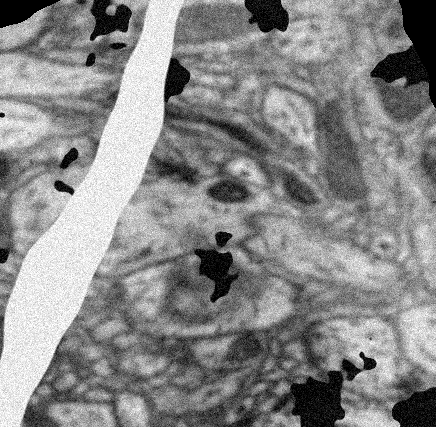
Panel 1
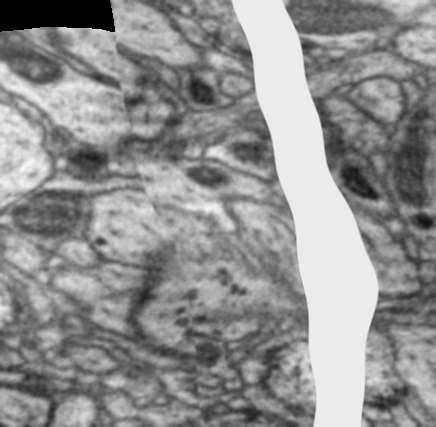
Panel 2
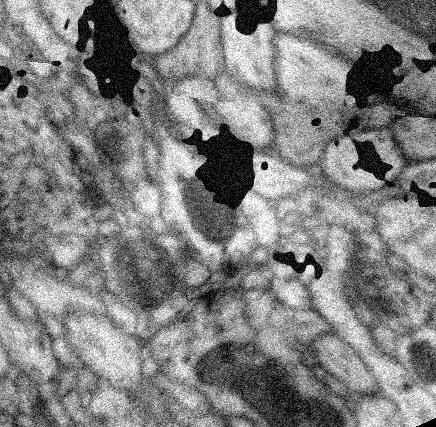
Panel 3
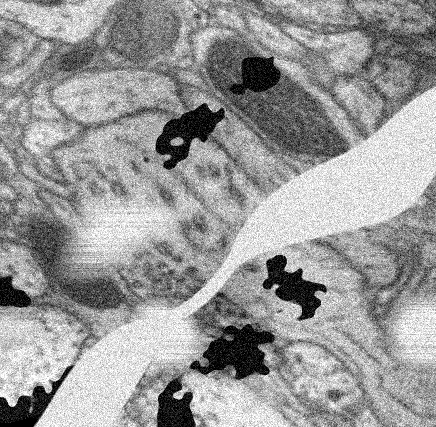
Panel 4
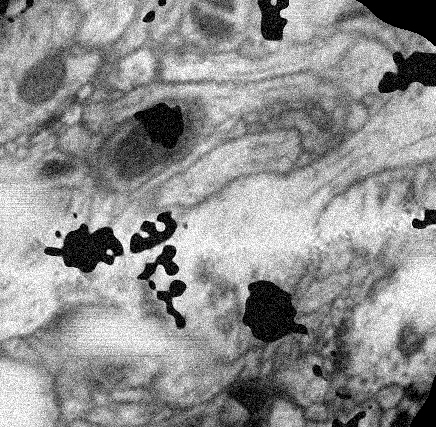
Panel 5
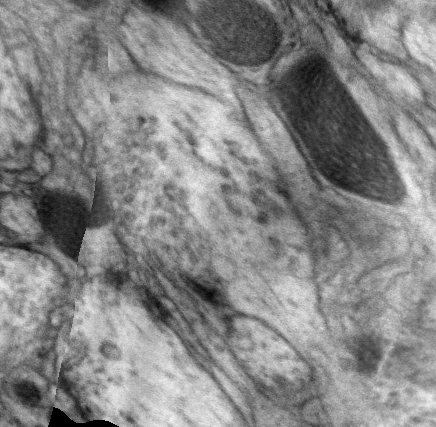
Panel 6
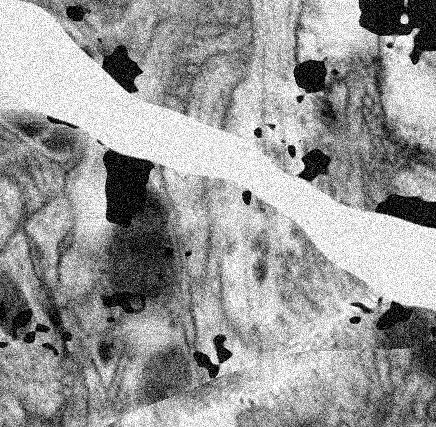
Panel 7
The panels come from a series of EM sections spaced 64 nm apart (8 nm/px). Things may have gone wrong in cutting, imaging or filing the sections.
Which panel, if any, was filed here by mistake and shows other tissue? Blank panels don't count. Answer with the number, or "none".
3

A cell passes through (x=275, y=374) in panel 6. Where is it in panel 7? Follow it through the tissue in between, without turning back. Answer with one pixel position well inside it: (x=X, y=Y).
(x=324, y=45)

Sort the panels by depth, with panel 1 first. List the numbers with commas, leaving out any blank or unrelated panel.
1, 2, 5, 7, 4, 6

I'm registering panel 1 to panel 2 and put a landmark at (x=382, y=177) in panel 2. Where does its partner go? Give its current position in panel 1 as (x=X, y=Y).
(x=321, y=187)

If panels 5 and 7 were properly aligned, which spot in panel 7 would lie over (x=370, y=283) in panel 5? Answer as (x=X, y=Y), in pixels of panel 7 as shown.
(x=373, y=83)

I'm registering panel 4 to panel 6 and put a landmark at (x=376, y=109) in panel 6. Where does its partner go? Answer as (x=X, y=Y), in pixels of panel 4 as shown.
(x=313, y=75)

